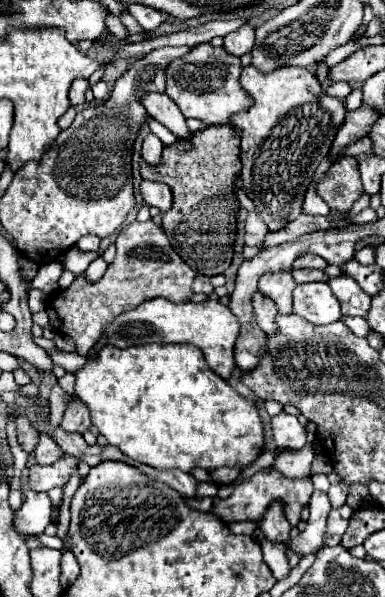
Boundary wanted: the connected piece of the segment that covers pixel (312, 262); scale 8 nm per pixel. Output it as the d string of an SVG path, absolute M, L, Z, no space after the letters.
M314 254L298 256L298 258L292 262L292 268L320 268L320 270L324 270L326 266L328 266L328 264L324 262L324 258L314 256Z

